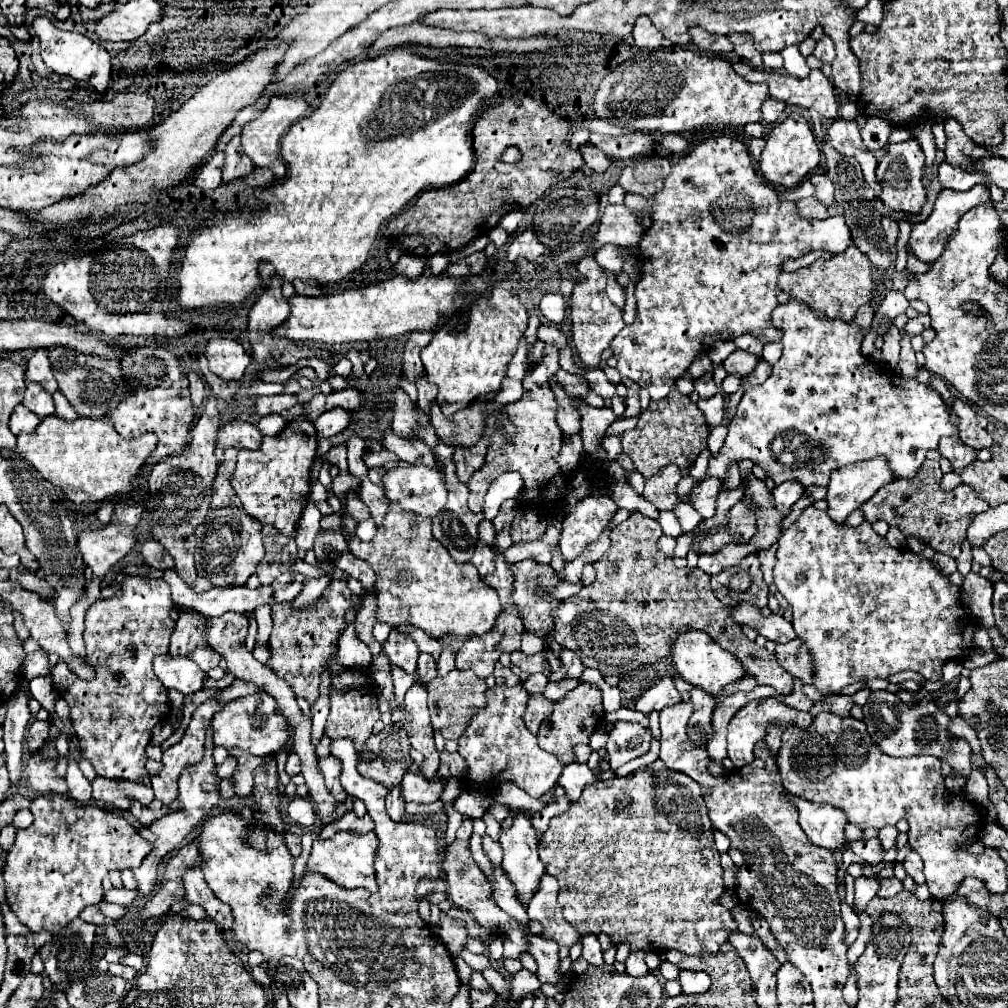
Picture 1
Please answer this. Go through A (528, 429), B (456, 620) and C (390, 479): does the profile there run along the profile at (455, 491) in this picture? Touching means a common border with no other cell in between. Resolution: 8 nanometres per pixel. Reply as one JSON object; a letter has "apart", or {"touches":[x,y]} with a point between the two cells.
{"A":{"touches":[467,500]},"B":{"touches":[444,546]},"C":{"touches":[445,502]}}

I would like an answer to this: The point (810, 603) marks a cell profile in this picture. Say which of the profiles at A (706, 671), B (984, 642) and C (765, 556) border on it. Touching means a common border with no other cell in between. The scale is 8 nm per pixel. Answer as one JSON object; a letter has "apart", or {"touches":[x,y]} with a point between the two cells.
{"A":"apart","B":{"touches":[972,638]},"C":{"touches":[774,563]}}

